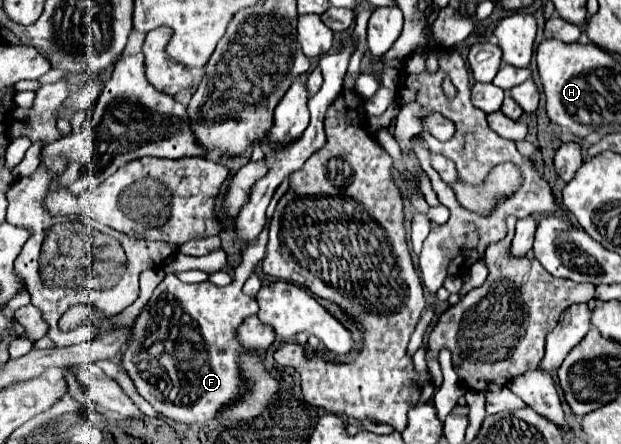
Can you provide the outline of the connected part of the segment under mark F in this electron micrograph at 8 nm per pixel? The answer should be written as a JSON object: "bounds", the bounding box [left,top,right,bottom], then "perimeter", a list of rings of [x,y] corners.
{"bounds":[122,231,268,425],"perimeter":[[[264,231],[260,243],[246,251],[244,263],[236,269],[234,281],[226,287],[216,287],[210,281],[186,285],[176,275],[168,273],[154,289],[134,325],[134,335],[126,347],[122,365],[138,393],[160,415],[180,423],[204,425],[212,421],[222,407],[240,397],[238,353],[246,349],[234,339],[234,327],[258,311],[256,299],[244,295],[242,285],[250,275],[250,269],[262,261],[266,241],[268,235]]]}

